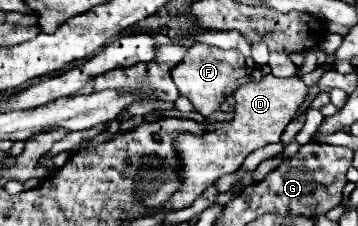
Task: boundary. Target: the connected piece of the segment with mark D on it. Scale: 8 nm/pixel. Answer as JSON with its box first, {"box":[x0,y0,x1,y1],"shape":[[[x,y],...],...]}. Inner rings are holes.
{"box":[162,73,308,209],"shape":[[[272,73],[264,75],[260,83],[246,83],[234,91],[236,109],[232,121],[222,121],[206,127],[202,137],[184,133],[176,139],[176,149],[182,161],[180,177],[182,187],[164,203],[162,209],[184,209],[192,205],[210,185],[214,185],[222,175],[238,171],[246,155],[268,143],[278,143],[288,121],[298,113],[298,107],[308,95],[308,85],[300,77],[280,79]]]}

